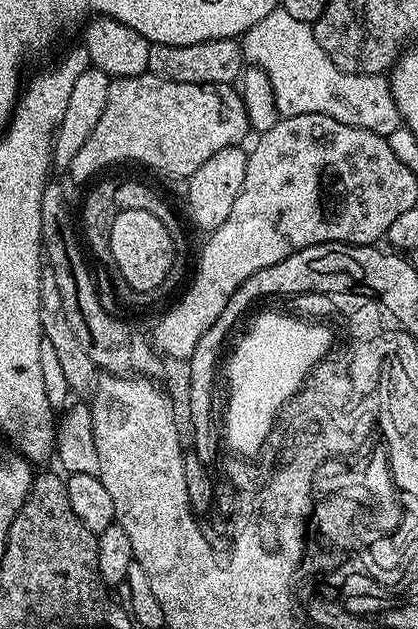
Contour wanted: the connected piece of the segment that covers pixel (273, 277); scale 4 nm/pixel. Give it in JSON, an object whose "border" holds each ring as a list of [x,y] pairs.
{"border":[[[353,244],[307,246],[283,258],[283,262],[275,262],[275,266],[259,270],[259,274],[251,274],[251,278],[239,286],[221,317],[207,332],[204,343],[210,346],[224,344],[227,330],[233,327],[236,316],[245,308],[245,300],[249,300],[249,296],[257,296],[257,292],[293,292],[293,288],[345,288],[349,280],[357,280],[357,252],[353,252]]]}

